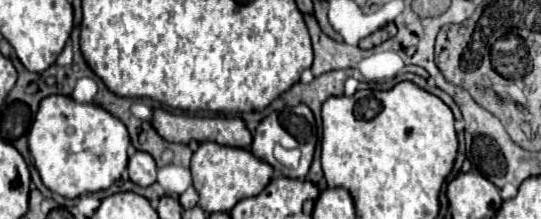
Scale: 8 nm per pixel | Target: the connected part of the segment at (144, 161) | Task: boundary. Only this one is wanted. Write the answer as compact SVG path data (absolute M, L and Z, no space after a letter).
M134 152L128 160L128 174L134 184L150 186L156 180L156 162L150 154Z

